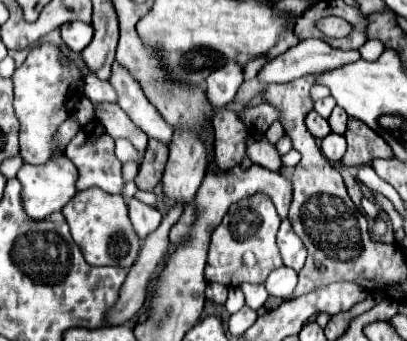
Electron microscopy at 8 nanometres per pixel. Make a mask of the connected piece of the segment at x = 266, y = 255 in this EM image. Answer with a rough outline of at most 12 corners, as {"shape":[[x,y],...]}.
{"shape":[[256,193],[214,229],[206,281],[264,283],[280,217]]}

